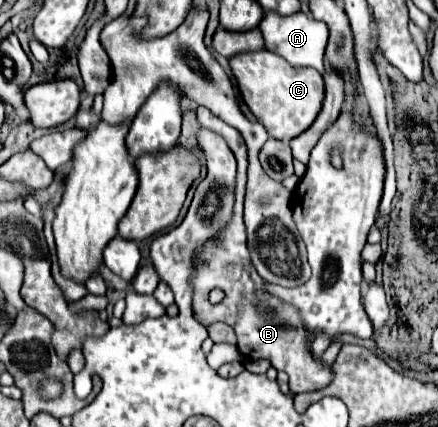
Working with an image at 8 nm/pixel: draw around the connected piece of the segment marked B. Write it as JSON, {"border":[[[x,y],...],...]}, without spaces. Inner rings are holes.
{"border":[[[199,106],[197,118],[199,118],[199,124],[203,128],[219,132],[227,140],[229,148],[233,150],[233,154],[237,158],[237,178],[235,178],[235,206],[233,206],[231,222],[227,224],[225,230],[215,234],[201,248],[201,254],[197,254],[197,260],[193,260],[195,272],[191,276],[191,286],[193,286],[195,318],[201,324],[211,324],[211,322],[229,324],[237,334],[239,352],[247,360],[249,360],[249,356],[251,356],[251,360],[265,358],[265,360],[271,362],[271,366],[275,370],[287,372],[289,388],[291,388],[293,394],[321,390],[331,382],[333,372],[329,368],[325,368],[321,362],[313,360],[309,348],[305,346],[305,330],[303,330],[303,324],[299,320],[297,310],[289,304],[279,302],[277,298],[267,298],[265,294],[261,294],[263,280],[255,272],[251,258],[249,258],[249,252],[247,252],[247,238],[245,238],[245,226],[243,226],[243,198],[245,198],[245,182],[247,182],[247,148],[245,148],[245,142],[235,128],[225,124],[221,118],[213,116],[213,112],[209,112],[207,108]],[[213,288],[219,288],[219,290],[225,292],[225,298],[217,306],[209,304],[209,292]]]}

